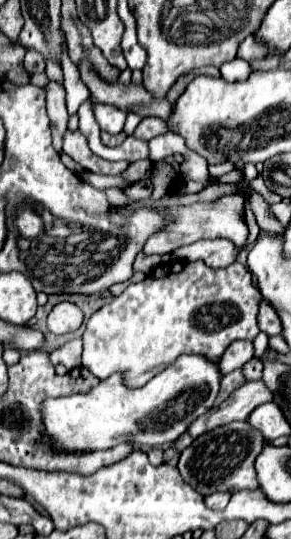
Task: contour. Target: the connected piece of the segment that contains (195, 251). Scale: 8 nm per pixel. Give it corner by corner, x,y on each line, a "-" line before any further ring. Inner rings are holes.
201,239
191,245
185,245
173,251
173,257
185,261
203,259
209,267
227,267
237,261
239,247
233,245
229,239

